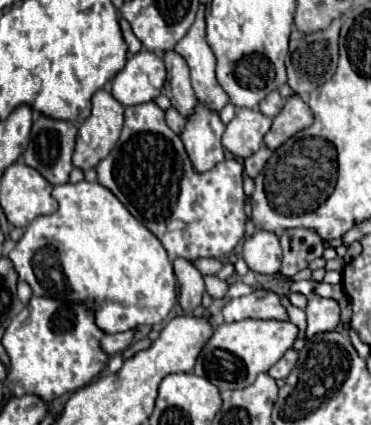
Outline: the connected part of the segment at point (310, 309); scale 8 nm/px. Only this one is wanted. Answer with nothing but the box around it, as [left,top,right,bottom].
[307,295,341,337]

